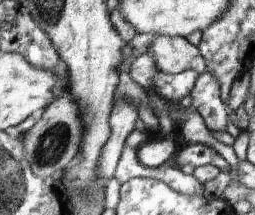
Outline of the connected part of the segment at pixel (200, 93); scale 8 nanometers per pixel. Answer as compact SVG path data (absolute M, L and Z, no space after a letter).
M204 70L202 74L195 77L189 99L191 108L201 114L209 130L226 132L230 114L220 99L220 84L208 70Z

